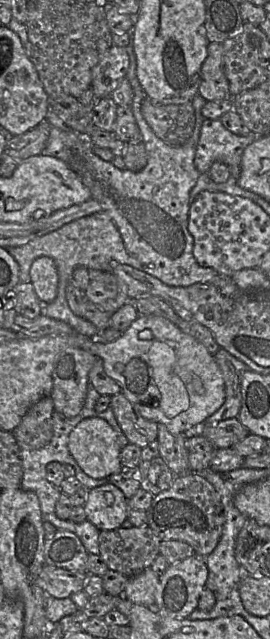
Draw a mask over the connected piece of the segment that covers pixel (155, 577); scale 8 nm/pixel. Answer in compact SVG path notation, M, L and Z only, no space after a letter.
M148 568L130 577L126 583L123 596L135 604L144 605L157 612L155 593L159 583L159 576L159 574Z

